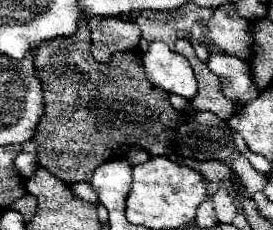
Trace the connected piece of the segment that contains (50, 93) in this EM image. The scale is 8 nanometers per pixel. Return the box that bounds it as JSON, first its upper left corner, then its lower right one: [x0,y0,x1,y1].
[32,20,182,184]

